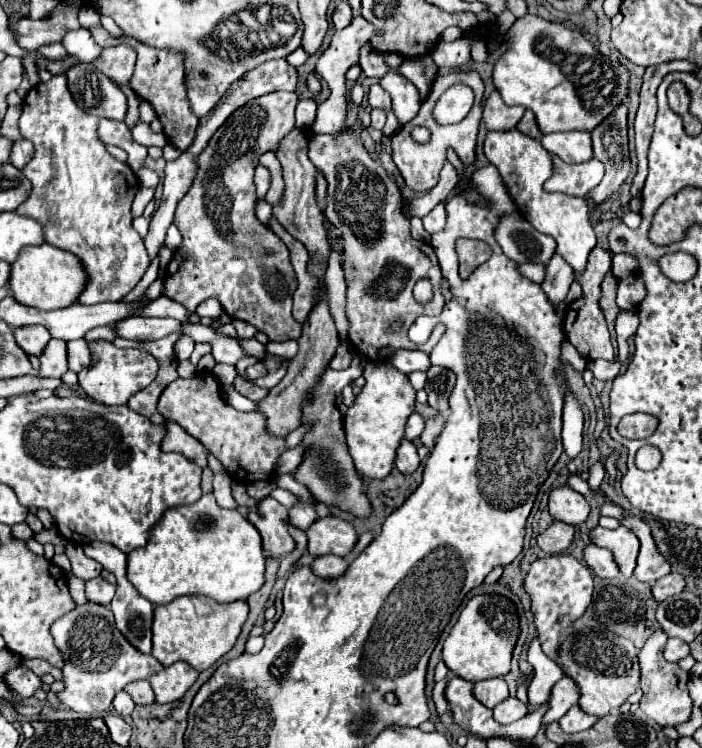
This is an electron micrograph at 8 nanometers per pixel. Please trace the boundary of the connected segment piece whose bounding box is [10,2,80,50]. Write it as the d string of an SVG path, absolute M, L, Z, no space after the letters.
M60 2L52 14L50 20L28 20L24 18L20 24L12 26L10 30L14 32L14 38L20 48L28 50L38 50L40 46L56 44L62 42L64 34L68 30L78 30L78 12L76 10L64 10L66 4Z

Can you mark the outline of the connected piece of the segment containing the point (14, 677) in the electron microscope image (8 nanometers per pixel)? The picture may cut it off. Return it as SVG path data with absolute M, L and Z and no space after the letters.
M16 666L14 670L8 670L6 674L4 674L4 682L6 682L6 686L14 692L14 694L18 694L18 696L22 696L22 698L26 698L26 696L32 696L38 688L40 688L40 676L36 676L34 672L30 672L28 668L24 668L24 666Z

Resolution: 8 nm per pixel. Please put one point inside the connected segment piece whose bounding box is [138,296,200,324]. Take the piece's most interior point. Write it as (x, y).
(163, 306)

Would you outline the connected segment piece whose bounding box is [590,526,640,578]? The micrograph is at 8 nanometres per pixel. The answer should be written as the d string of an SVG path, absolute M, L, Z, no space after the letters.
M596 526L592 532L590 532L590 538L596 546L600 548L606 548L612 552L614 556L614 562L618 564L620 572L630 578L634 574L634 568L636 568L636 556L638 556L638 548L640 548L640 542L638 538L624 526L616 528L616 530L608 530L608 528L602 528L602 526Z

